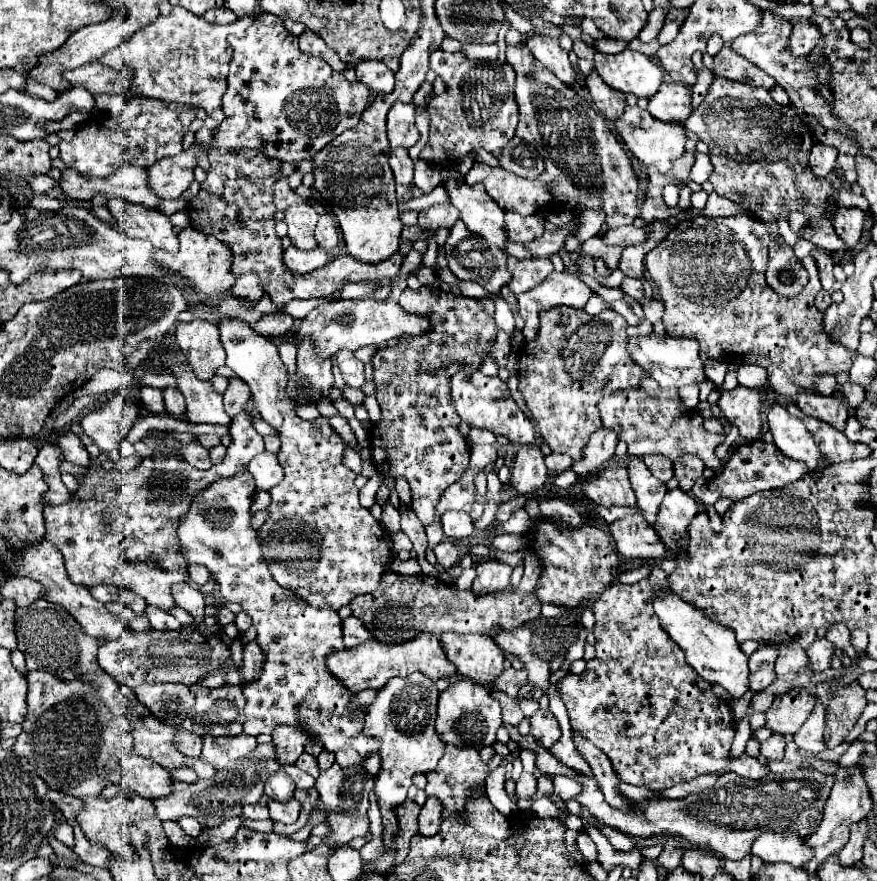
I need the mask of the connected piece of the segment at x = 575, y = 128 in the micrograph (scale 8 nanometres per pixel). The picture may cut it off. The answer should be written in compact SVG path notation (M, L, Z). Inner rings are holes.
M507 46L507 62L517 72L515 100L519 104L519 124L517 130L529 132L529 136L539 136L537 146L541 146L541 156L545 158L545 172L535 178L519 178L503 168L485 168L483 184L491 198L509 212L529 216L539 208L555 204L555 192L581 190L604 196L603 210L607 214L607 226L617 228L631 224L637 214L639 180L631 168L629 156L611 134L603 116L583 98L579 98L571 88L559 82L547 68L543 68L525 46Z

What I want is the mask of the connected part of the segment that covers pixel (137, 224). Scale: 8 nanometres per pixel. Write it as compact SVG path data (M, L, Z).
M109 198L107 202L111 214L117 218L119 228L139 240L149 240L155 248L163 250L177 250L177 236L173 232L173 224L169 216L159 210L149 210L139 204L123 202L123 198Z

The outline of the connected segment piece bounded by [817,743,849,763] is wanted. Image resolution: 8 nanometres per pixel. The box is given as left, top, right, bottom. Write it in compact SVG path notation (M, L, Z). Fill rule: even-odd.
M842 743L834 749L826 749L818 753L817 758L819 758L819 760L829 760L831 762L839 763L841 755L847 750L848 747L848 743Z

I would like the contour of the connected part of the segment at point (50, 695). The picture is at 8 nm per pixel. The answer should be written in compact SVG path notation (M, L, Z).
M35 670L27 672L27 682L28 713L13 752L29 758L37 774L55 790L75 798L99 794L105 786L103 768L111 756L111 740L105 738L113 718L111 710L99 702L95 688L83 680L61 682L45 670Z

